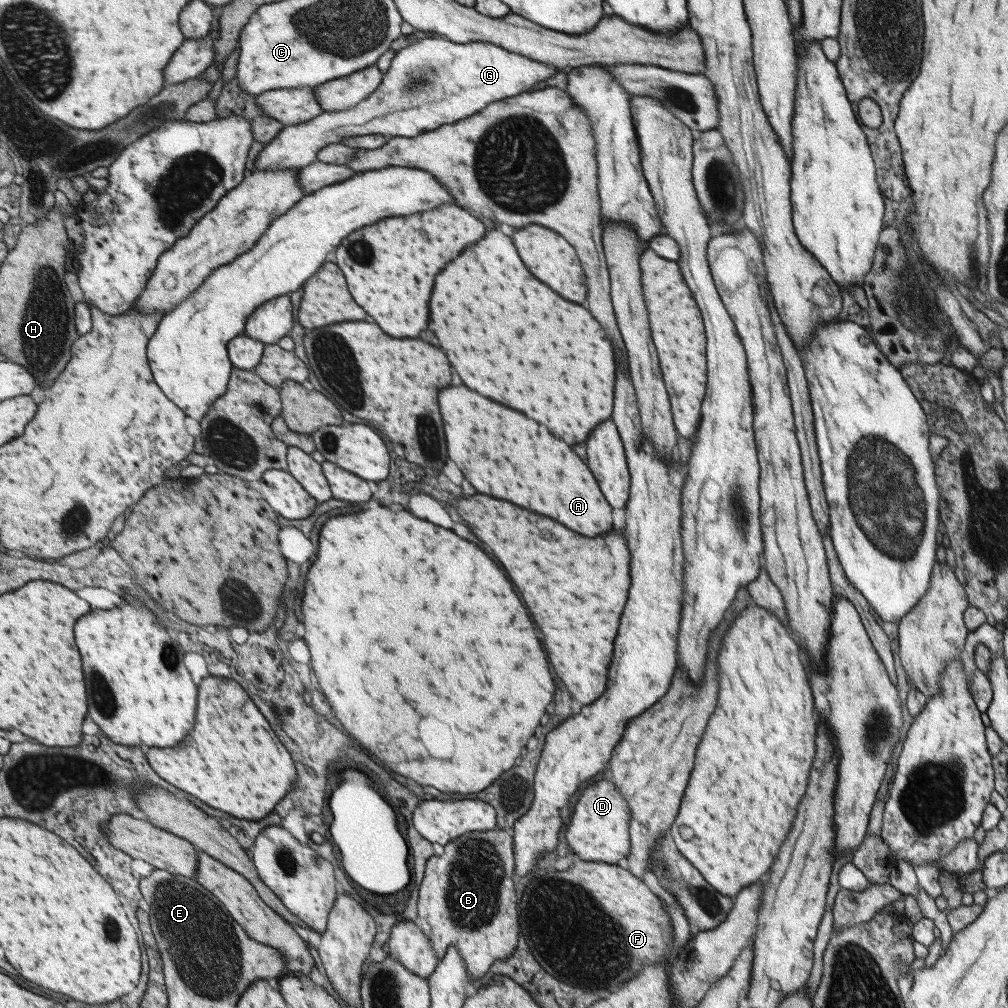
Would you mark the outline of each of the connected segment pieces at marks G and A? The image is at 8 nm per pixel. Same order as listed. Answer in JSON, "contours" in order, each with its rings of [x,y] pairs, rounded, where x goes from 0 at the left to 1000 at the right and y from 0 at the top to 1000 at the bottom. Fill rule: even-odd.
{"contours":[[[[421,38],[414,40],[391,52],[386,62],[386,68],[380,74],[376,86],[369,94],[364,95],[356,103],[338,110],[320,110],[313,118],[303,122],[284,125],[284,127],[267,143],[257,151],[256,157],[249,162],[253,168],[289,168],[306,166],[314,160],[320,147],[339,142],[342,137],[348,135],[363,135],[364,133],[378,133],[379,135],[414,135],[416,131],[433,130],[438,123],[447,123],[457,117],[463,117],[489,99],[496,100],[501,97],[509,97],[521,92],[517,87],[527,87],[531,81],[537,81],[551,73],[551,67],[537,61],[527,60],[517,56],[496,45],[480,43],[477,41],[465,41],[465,43],[449,43],[442,38]]],[[[461,383],[438,387],[438,413],[441,413],[441,433],[445,433],[445,454],[453,460],[461,476],[465,476],[473,488],[493,492],[495,496],[505,496],[507,500],[537,508],[539,512],[549,512],[549,516],[557,516],[557,520],[568,524],[568,528],[576,528],[576,532],[592,532],[606,524],[606,504],[595,487],[595,482],[592,482],[593,478],[588,476],[582,462],[559,438],[553,438],[549,435],[549,438],[545,440],[541,438],[541,435],[535,435],[533,423],[539,421],[533,421],[531,417],[503,403],[487,399],[471,391],[469,387],[463,387]]]]}

